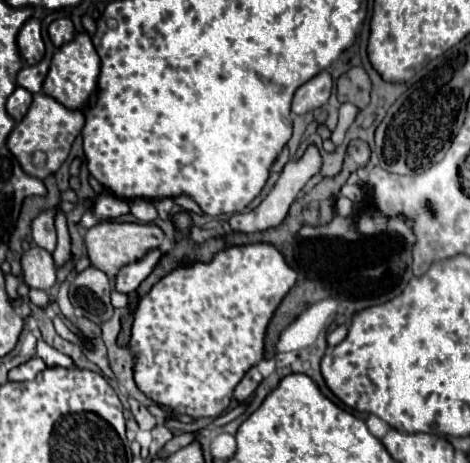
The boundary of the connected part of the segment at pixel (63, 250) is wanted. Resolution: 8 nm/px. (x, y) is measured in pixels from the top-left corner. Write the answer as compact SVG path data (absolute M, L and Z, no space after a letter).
M65 213L57 215L55 227L57 227L57 246L52 255L55 259L56 267L59 269L70 260L71 254L71 239L69 239L69 231L67 231Z

